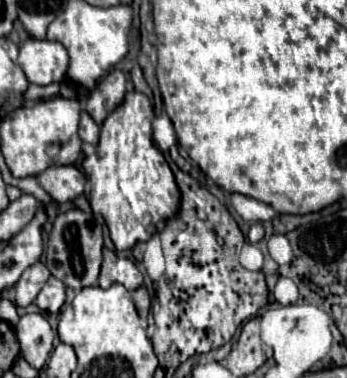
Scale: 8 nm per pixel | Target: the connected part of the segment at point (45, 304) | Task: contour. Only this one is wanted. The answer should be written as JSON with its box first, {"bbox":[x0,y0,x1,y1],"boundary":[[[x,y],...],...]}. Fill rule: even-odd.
{"bbox":[36,277,66,313],"boundary":[[[50,277],[46,281],[46,285],[42,287],[42,291],[38,293],[36,297],[36,305],[42,309],[42,311],[48,311],[48,313],[58,313],[60,307],[64,305],[66,301],[66,287],[62,281]]]}

